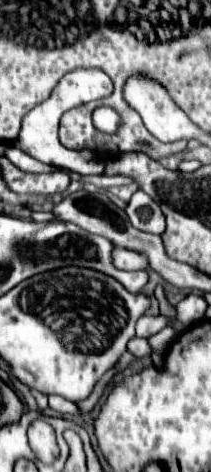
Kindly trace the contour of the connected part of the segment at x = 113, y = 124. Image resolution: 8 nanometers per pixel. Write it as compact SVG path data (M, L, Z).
M102 105L102 107L94 109L92 123L94 123L94 127L98 131L102 131L106 135L114 135L114 133L118 133L118 129L122 125L122 119L120 119L120 115L118 115L118 111L114 107Z

